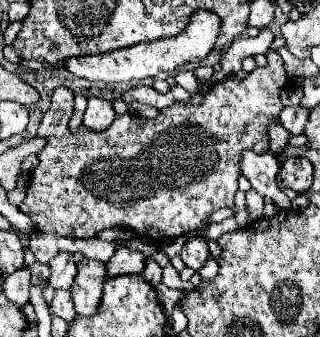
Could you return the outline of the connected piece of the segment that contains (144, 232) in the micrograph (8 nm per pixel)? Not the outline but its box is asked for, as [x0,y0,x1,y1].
[20,51,290,243]

